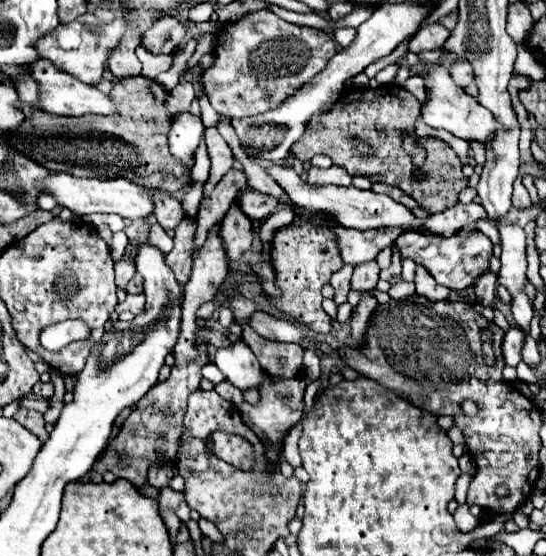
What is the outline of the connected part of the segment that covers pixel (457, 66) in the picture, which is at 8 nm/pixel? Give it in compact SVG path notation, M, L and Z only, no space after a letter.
M457 61L457 63L453 63L453 65L449 67L449 73L451 73L453 81L455 81L461 89L465 89L465 87L473 81L473 67L469 65L469 61Z

